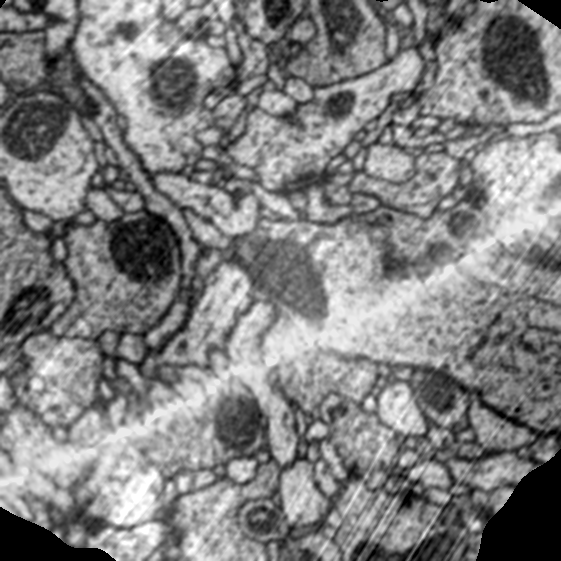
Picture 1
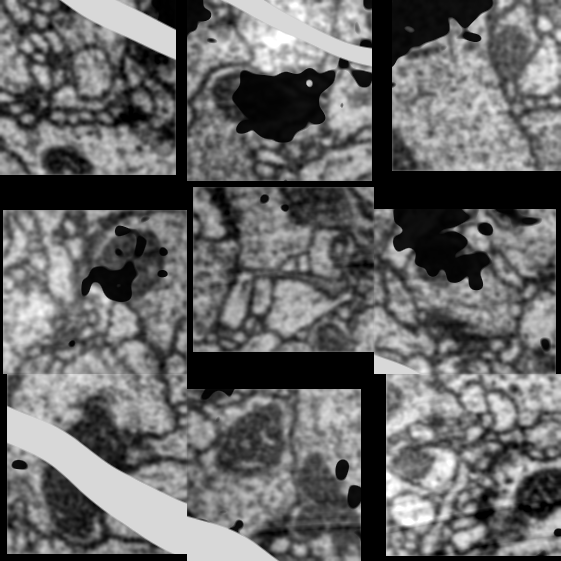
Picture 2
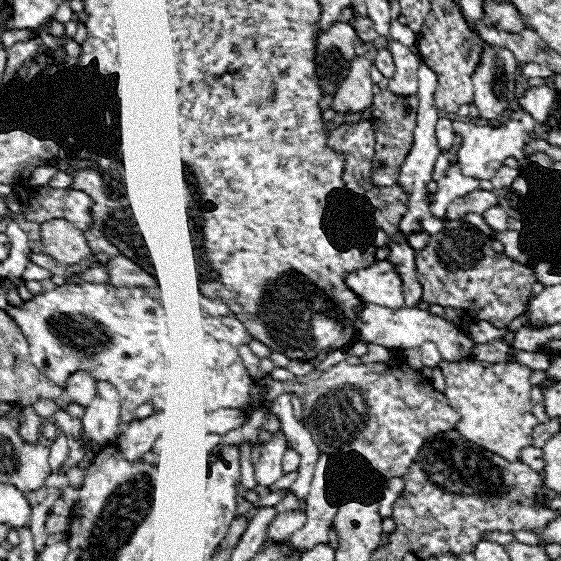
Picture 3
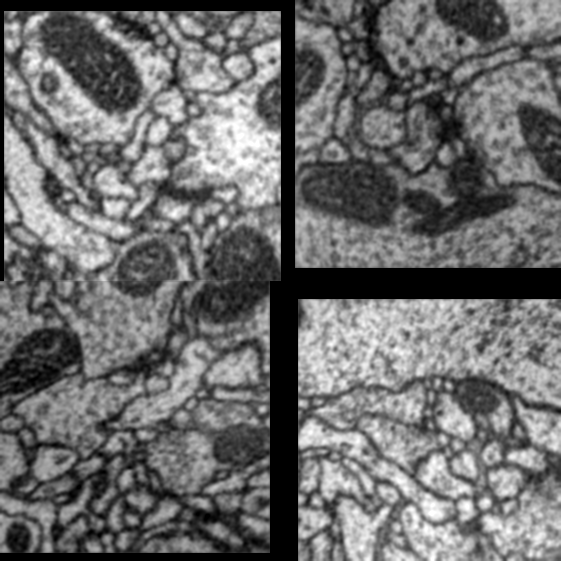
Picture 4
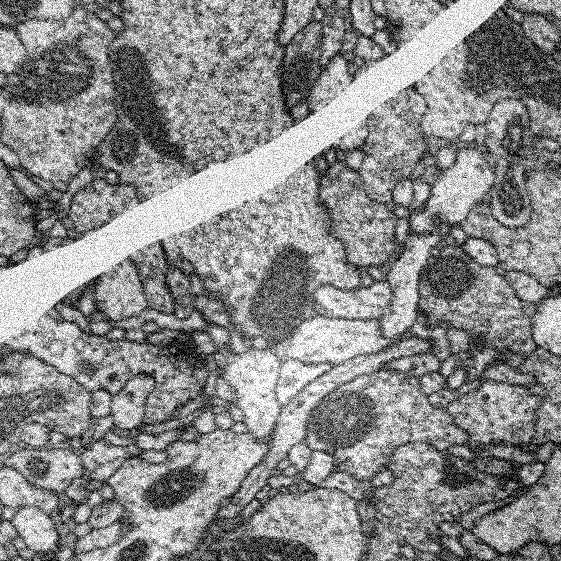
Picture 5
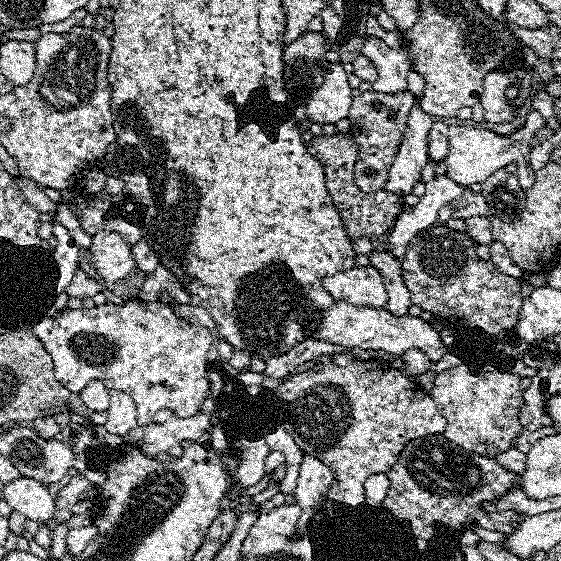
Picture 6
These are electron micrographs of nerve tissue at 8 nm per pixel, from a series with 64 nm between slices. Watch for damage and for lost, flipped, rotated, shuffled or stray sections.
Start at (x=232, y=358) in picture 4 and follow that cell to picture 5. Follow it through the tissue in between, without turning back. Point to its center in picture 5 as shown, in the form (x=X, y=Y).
(x=369, y=303)

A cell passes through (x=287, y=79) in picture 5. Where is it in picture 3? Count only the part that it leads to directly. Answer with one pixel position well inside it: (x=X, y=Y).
(x=338, y=47)

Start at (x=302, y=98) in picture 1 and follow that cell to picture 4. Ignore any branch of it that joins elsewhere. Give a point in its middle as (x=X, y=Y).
(x=237, y=66)

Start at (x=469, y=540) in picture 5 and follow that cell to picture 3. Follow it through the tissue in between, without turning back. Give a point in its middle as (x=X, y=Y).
(x=529, y=560)

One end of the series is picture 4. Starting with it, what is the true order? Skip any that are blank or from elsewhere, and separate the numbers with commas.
4, 3, 6, 2, 1, 5

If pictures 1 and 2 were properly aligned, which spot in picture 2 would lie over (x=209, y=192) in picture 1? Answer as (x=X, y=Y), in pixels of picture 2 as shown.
(x=45, y=241)

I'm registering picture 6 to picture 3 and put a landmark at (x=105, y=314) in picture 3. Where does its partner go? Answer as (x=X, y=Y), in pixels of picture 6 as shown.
(x=129, y=331)

